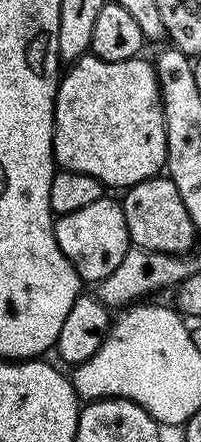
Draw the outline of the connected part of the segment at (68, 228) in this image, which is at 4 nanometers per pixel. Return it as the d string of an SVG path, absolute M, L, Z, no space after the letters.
M111 196L94 200L94 204L78 208L76 212L59 215L54 225L58 248L85 283L99 284L106 276L110 276L110 272L118 268L122 256L126 256L130 245L123 205L117 199L115 202Z

